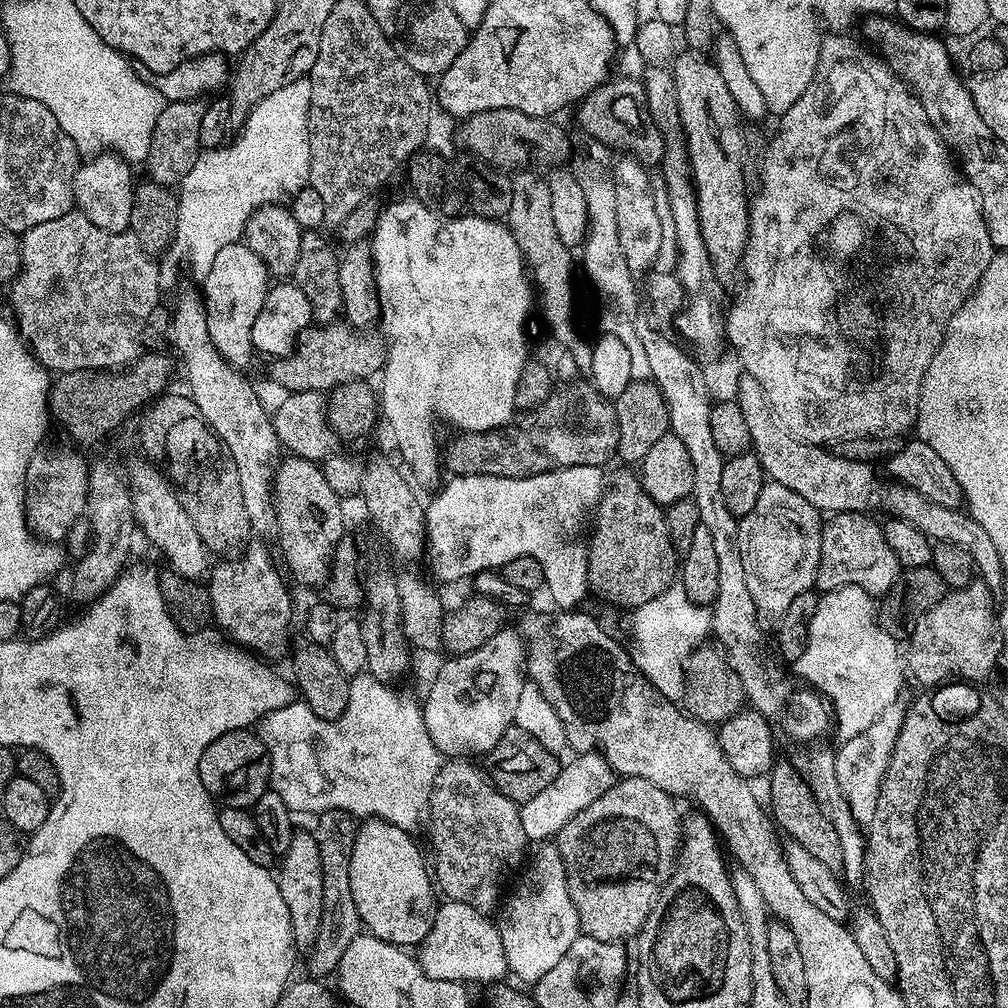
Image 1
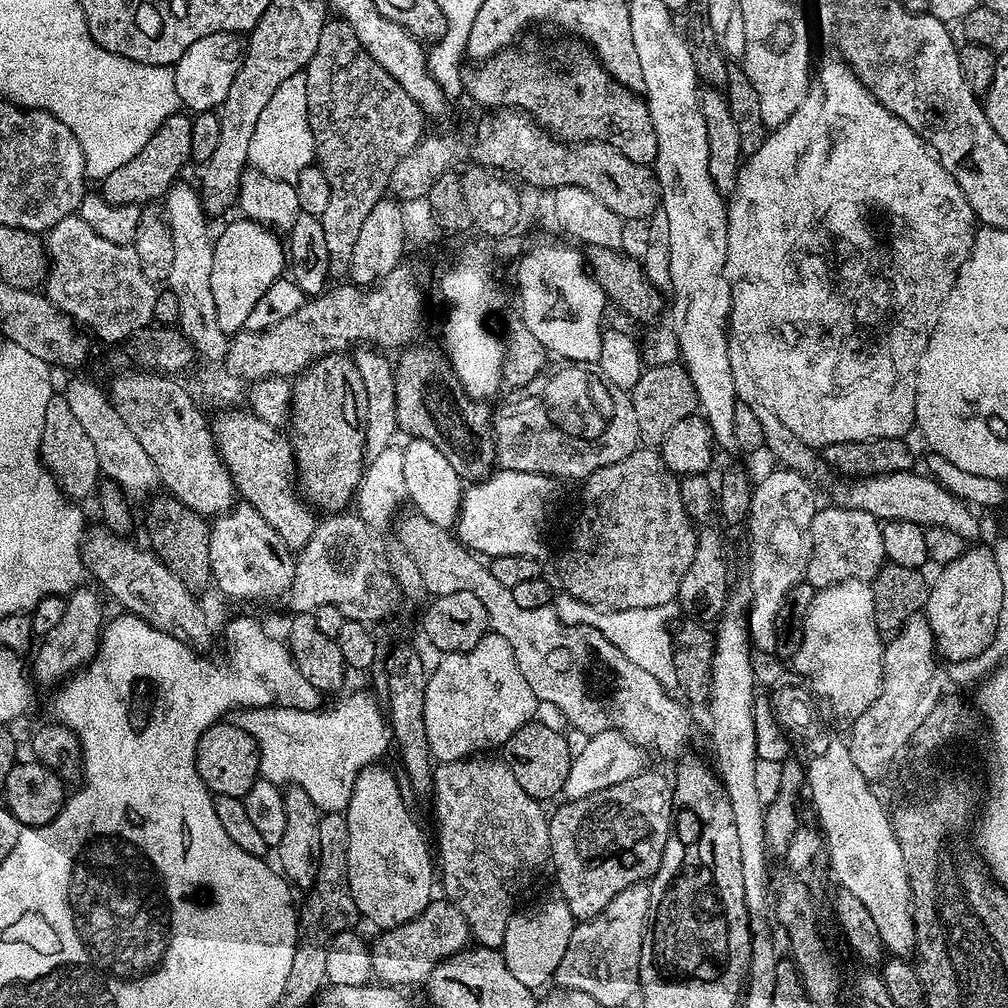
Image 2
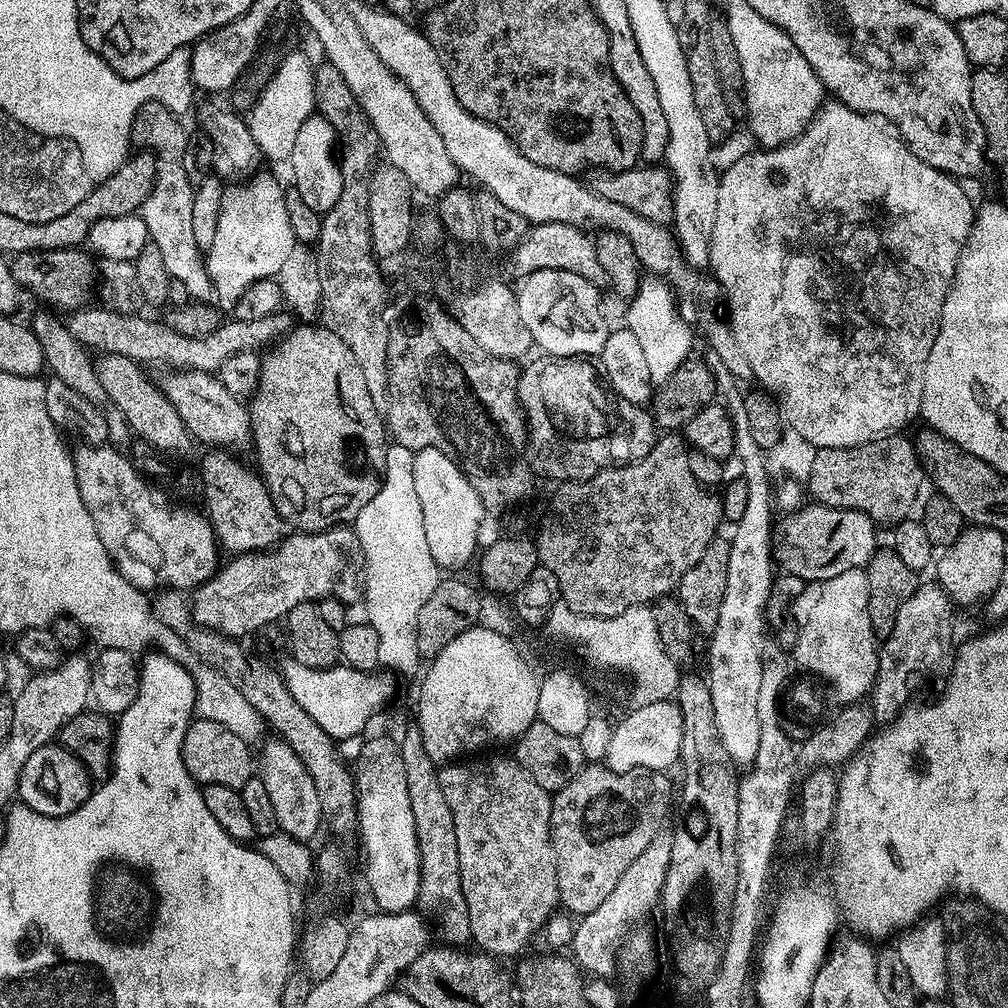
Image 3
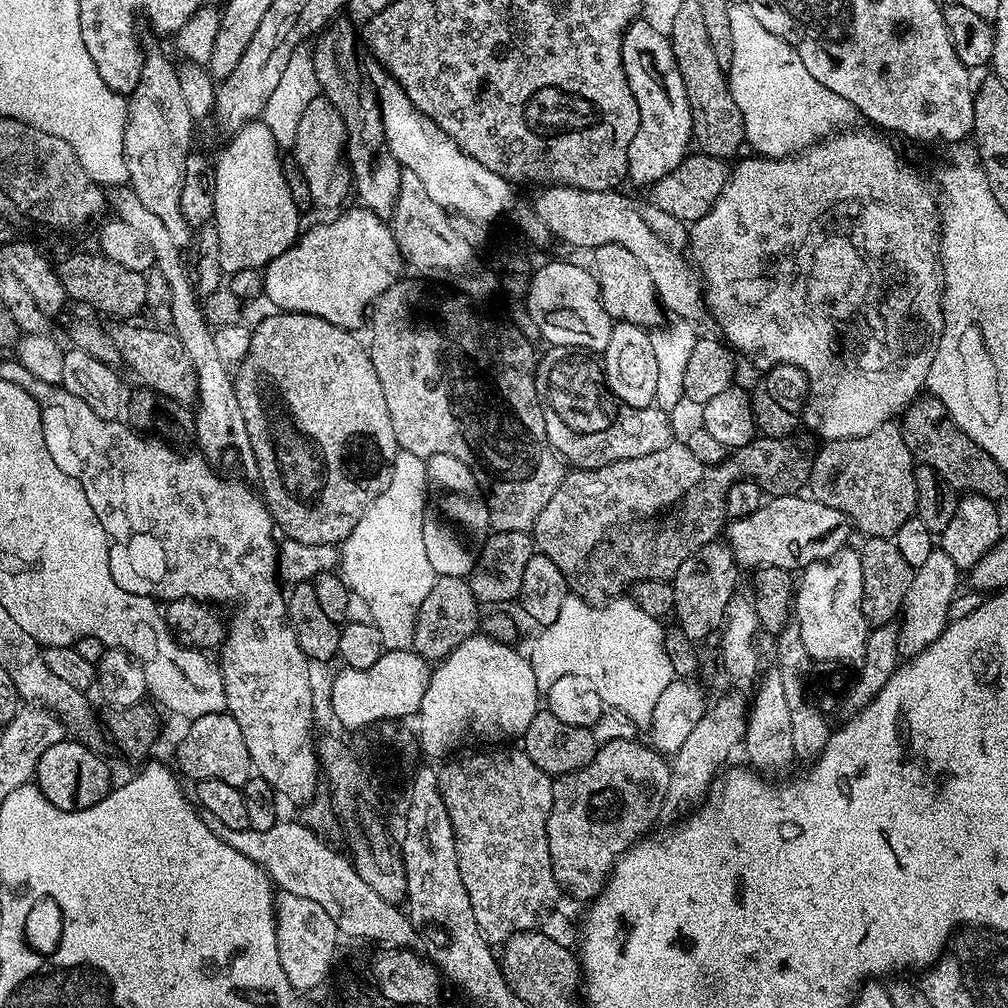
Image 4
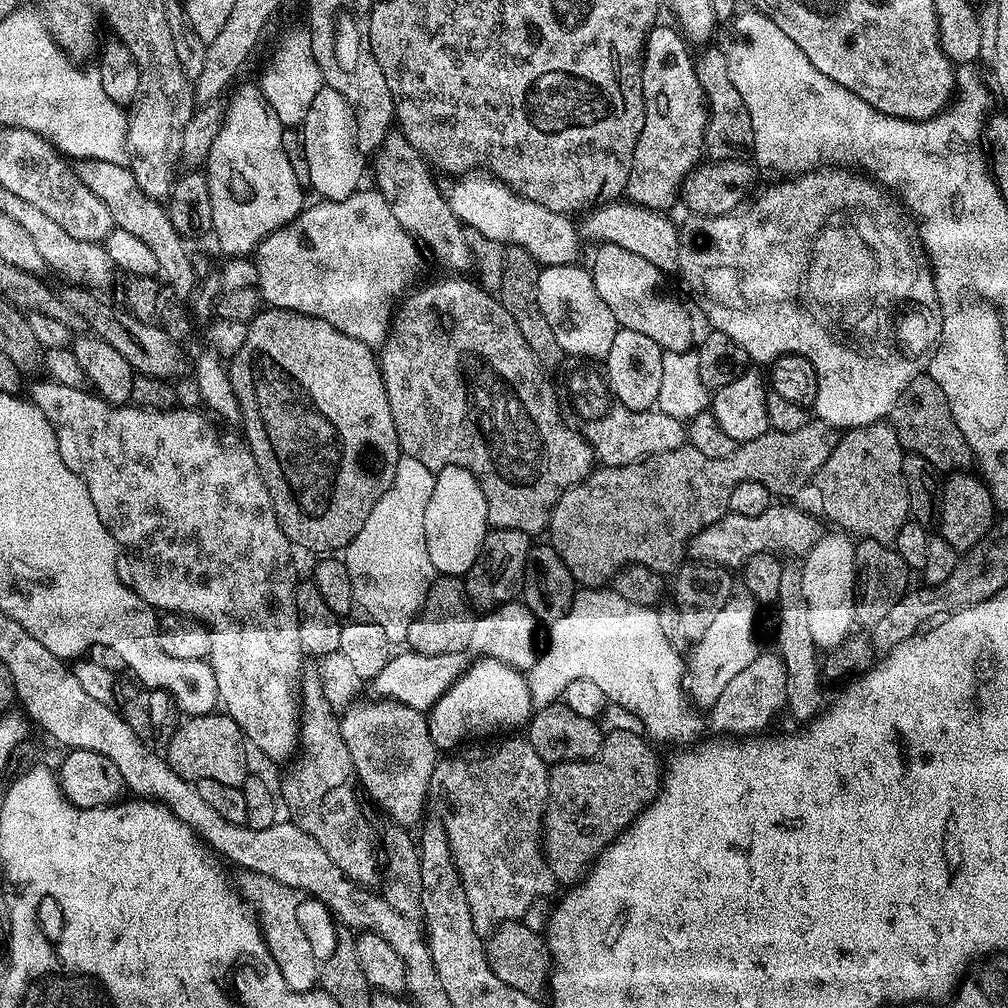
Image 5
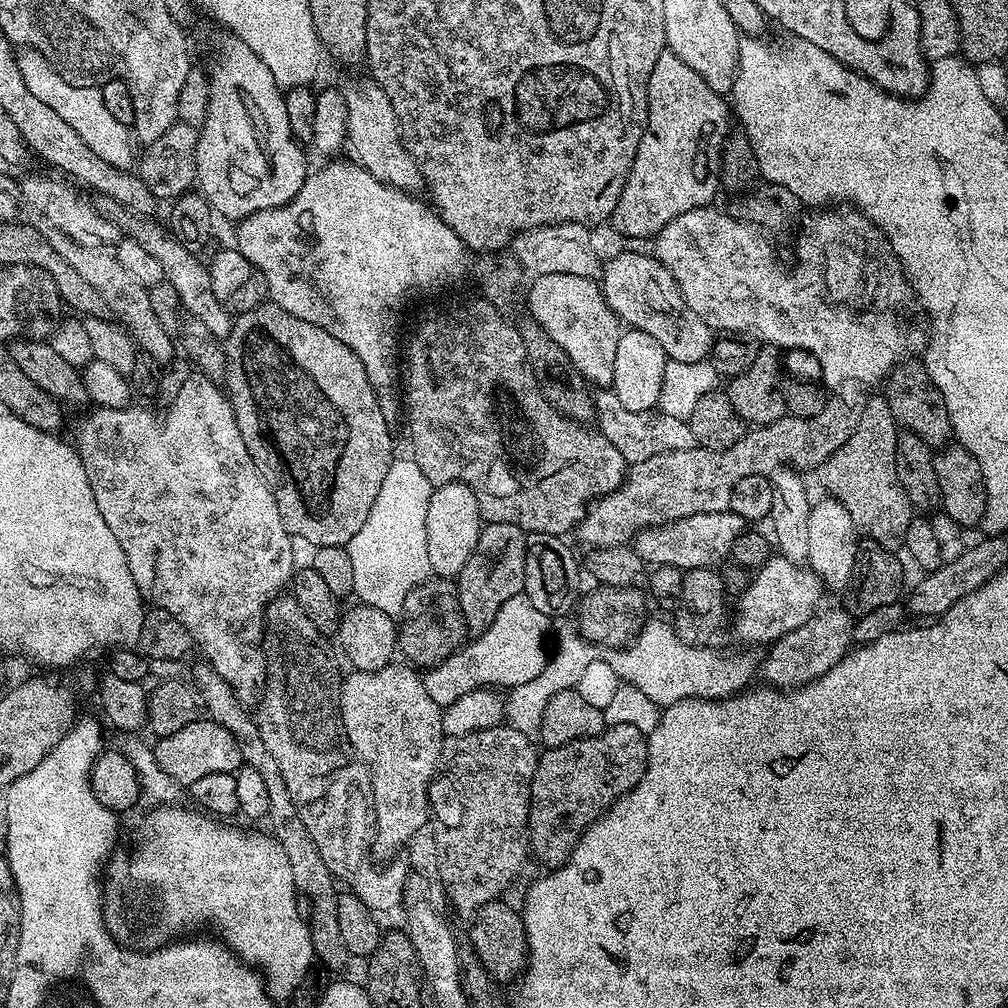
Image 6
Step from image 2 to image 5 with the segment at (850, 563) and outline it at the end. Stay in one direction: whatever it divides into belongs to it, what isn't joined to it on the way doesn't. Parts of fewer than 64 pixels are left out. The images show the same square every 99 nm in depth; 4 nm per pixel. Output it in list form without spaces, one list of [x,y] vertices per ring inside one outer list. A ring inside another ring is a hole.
[[[773,503],[771,508],[754,518],[728,512],[718,522],[706,524],[697,536],[688,541],[687,555],[701,564],[717,564],[720,568],[736,570],[746,562],[746,558],[750,558],[750,554],[758,552],[787,548],[790,552],[807,554],[820,541],[822,529],[810,513],[791,508],[788,504],[791,503]]]

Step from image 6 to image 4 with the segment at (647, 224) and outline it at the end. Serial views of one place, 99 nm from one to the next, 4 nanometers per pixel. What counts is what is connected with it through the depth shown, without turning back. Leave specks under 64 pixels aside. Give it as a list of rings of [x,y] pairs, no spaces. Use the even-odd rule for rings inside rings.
[[[647,19],[633,20],[624,32],[622,64],[626,70],[626,82],[630,82],[630,90],[634,94],[634,102],[638,102],[640,115],[636,140],[630,142],[627,179],[651,186],[675,170],[690,152],[694,140],[690,98],[674,58],[671,39],[654,30]]]

